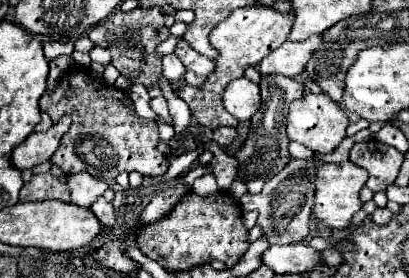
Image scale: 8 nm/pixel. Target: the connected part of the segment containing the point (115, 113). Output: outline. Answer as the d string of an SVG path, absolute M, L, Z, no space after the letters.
M72 66L56 84L52 94L40 98L40 110L48 112L52 122L64 114L72 116L70 130L62 136L60 148L54 152L52 162L66 174L90 172L94 178L112 182L120 172L140 172L142 176L162 176L168 170L168 160L156 150L160 140L158 126L144 120L134 112L128 92L98 82L88 68Z

